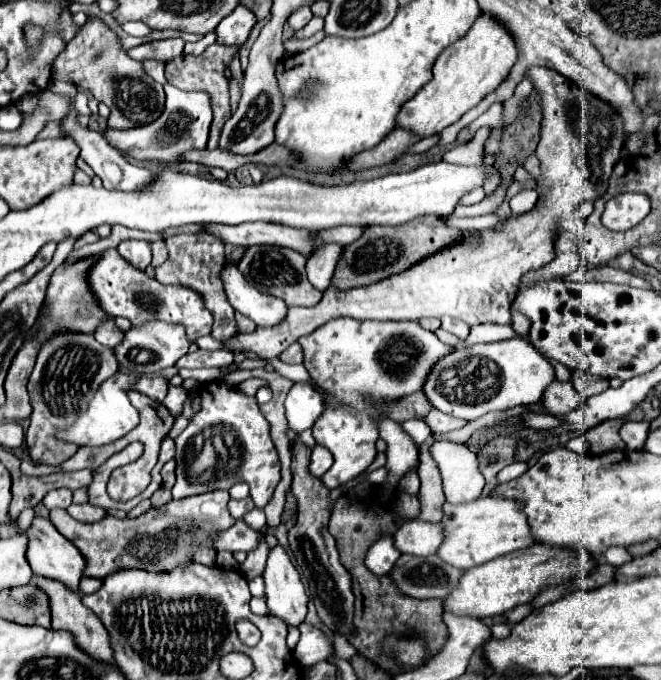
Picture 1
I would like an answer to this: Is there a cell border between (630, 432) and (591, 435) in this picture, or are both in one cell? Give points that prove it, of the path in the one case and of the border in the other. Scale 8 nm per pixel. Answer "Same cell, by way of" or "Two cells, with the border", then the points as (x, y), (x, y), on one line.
Two cells, with the border (625, 421), (624, 425), (619, 429), (619, 435), (621, 436), (621, 439), (625, 442), (626, 450)

